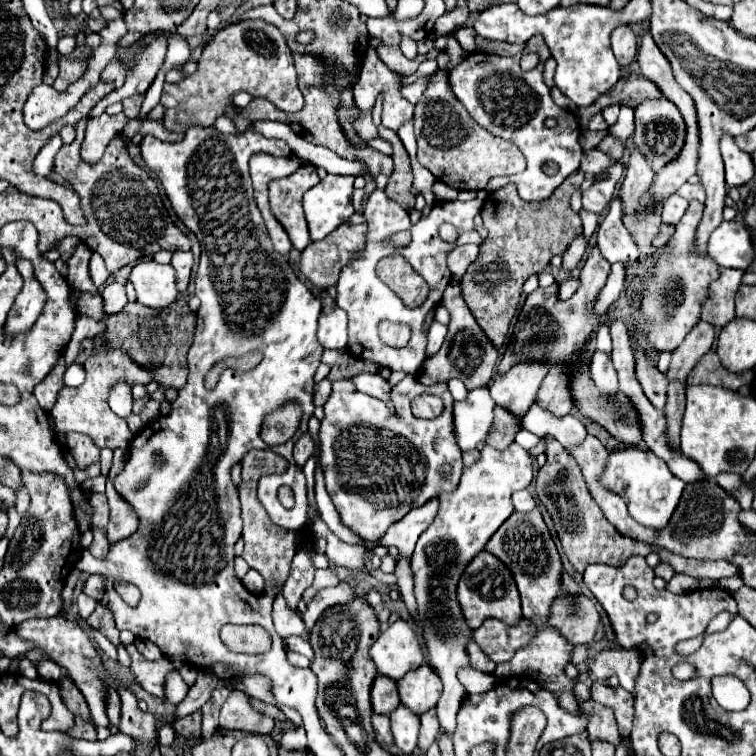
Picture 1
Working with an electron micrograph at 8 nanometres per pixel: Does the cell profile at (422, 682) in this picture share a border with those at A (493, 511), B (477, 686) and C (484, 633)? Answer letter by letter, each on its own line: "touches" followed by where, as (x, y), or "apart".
A: touches (439, 678)
B: apart
C: apart

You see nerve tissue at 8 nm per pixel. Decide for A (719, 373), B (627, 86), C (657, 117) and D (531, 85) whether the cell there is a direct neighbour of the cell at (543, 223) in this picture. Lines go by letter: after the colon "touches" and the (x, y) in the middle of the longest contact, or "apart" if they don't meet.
A: apart
B: apart
C: apart
D: touches (528, 200)

